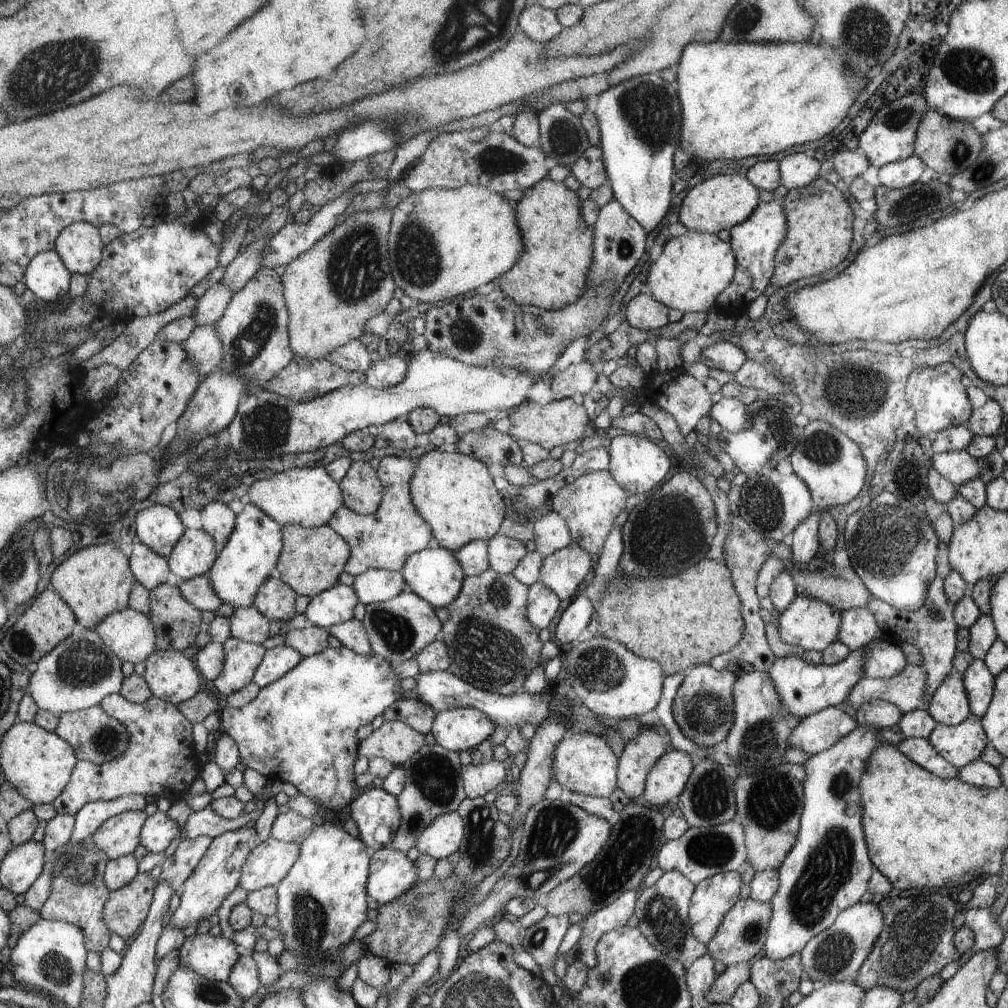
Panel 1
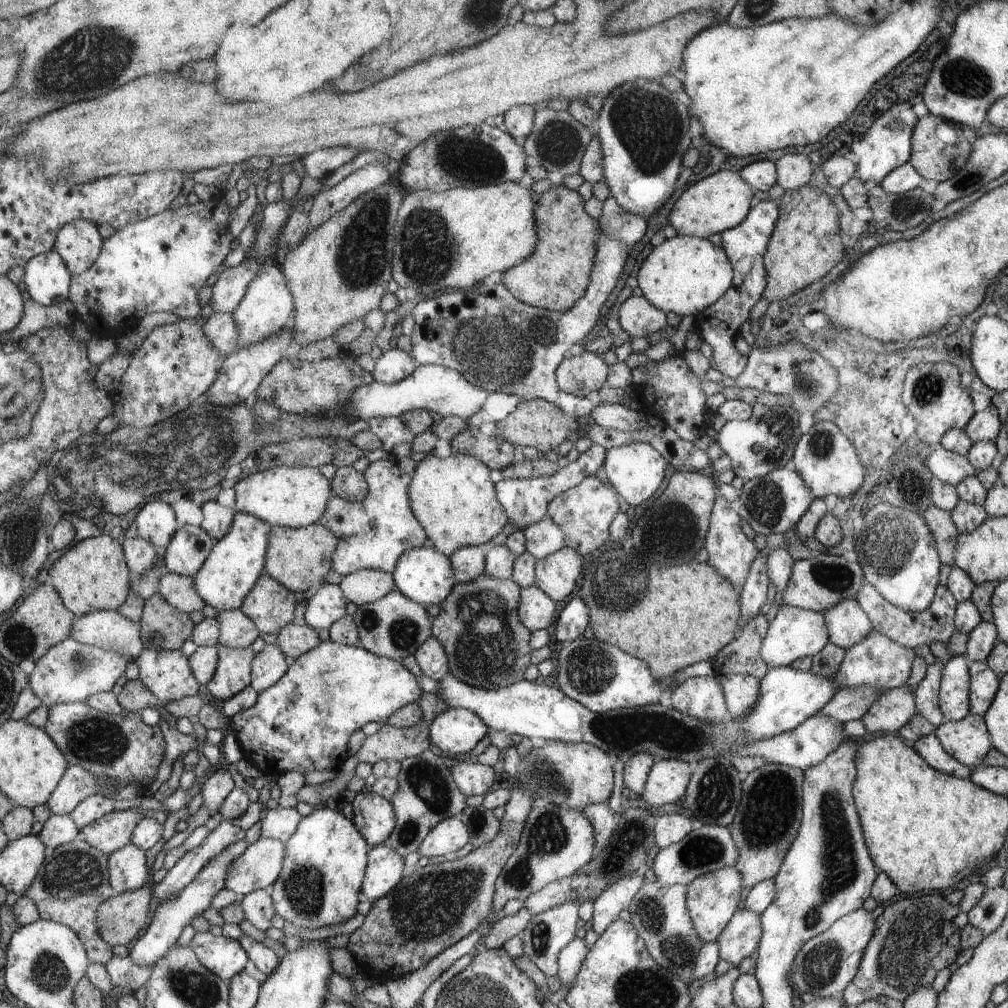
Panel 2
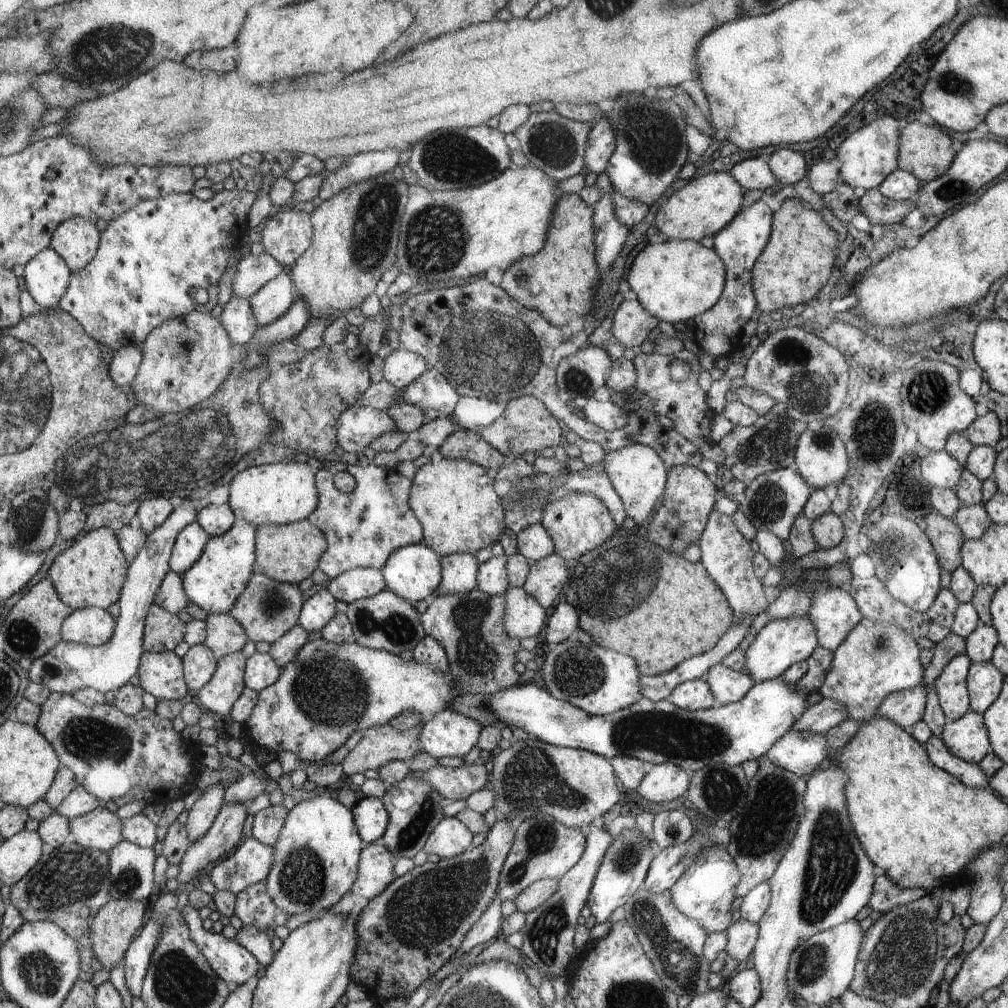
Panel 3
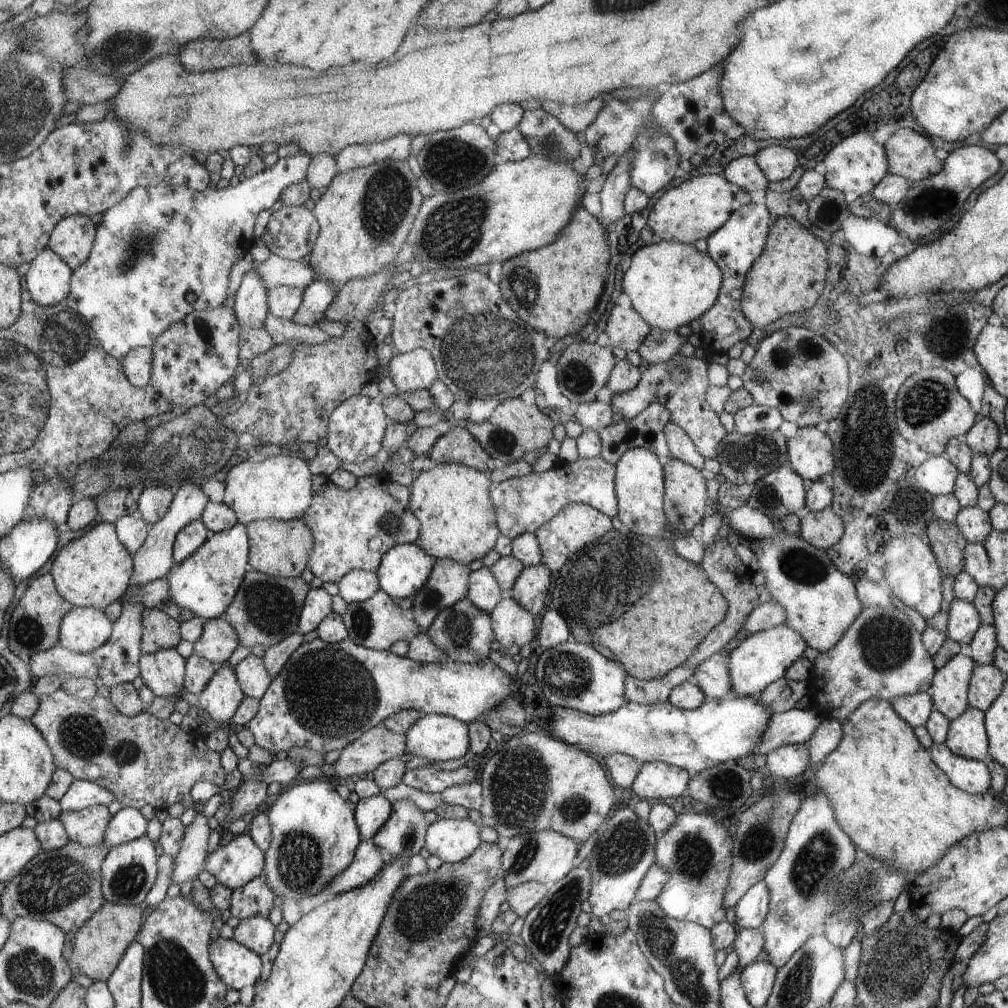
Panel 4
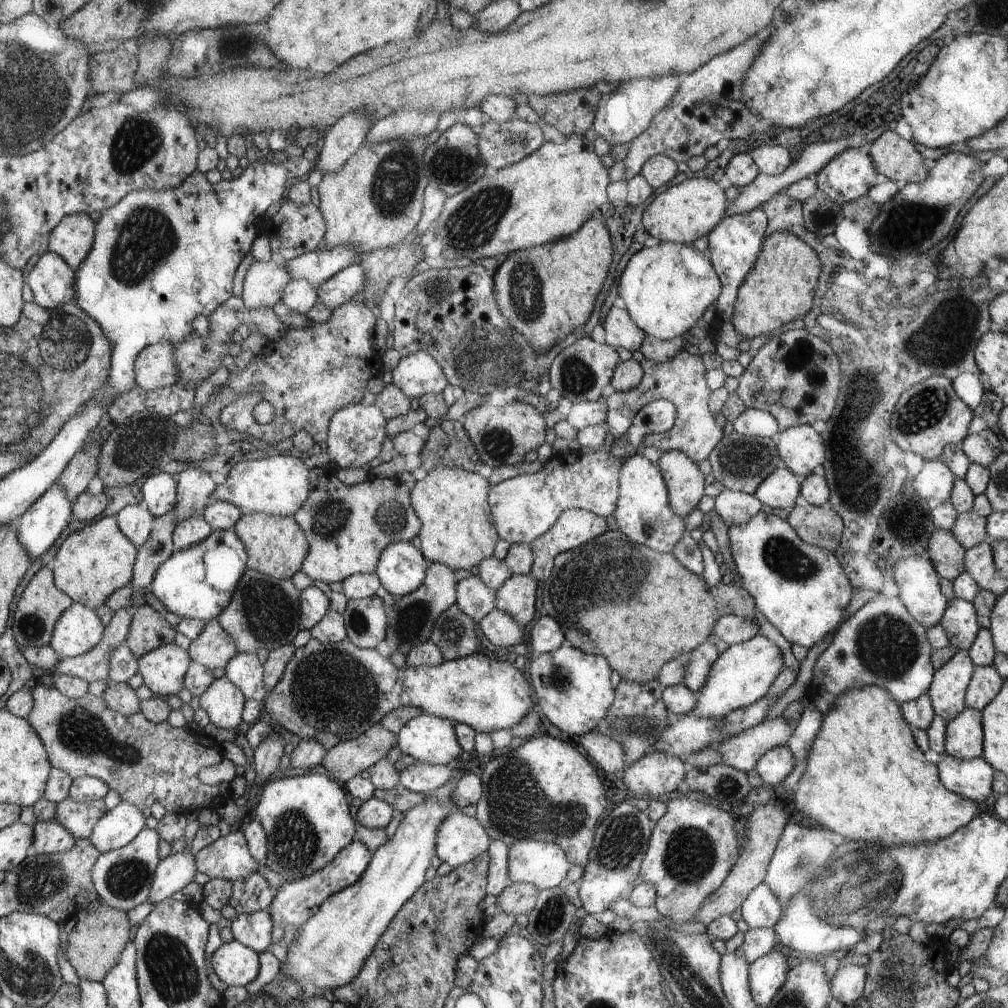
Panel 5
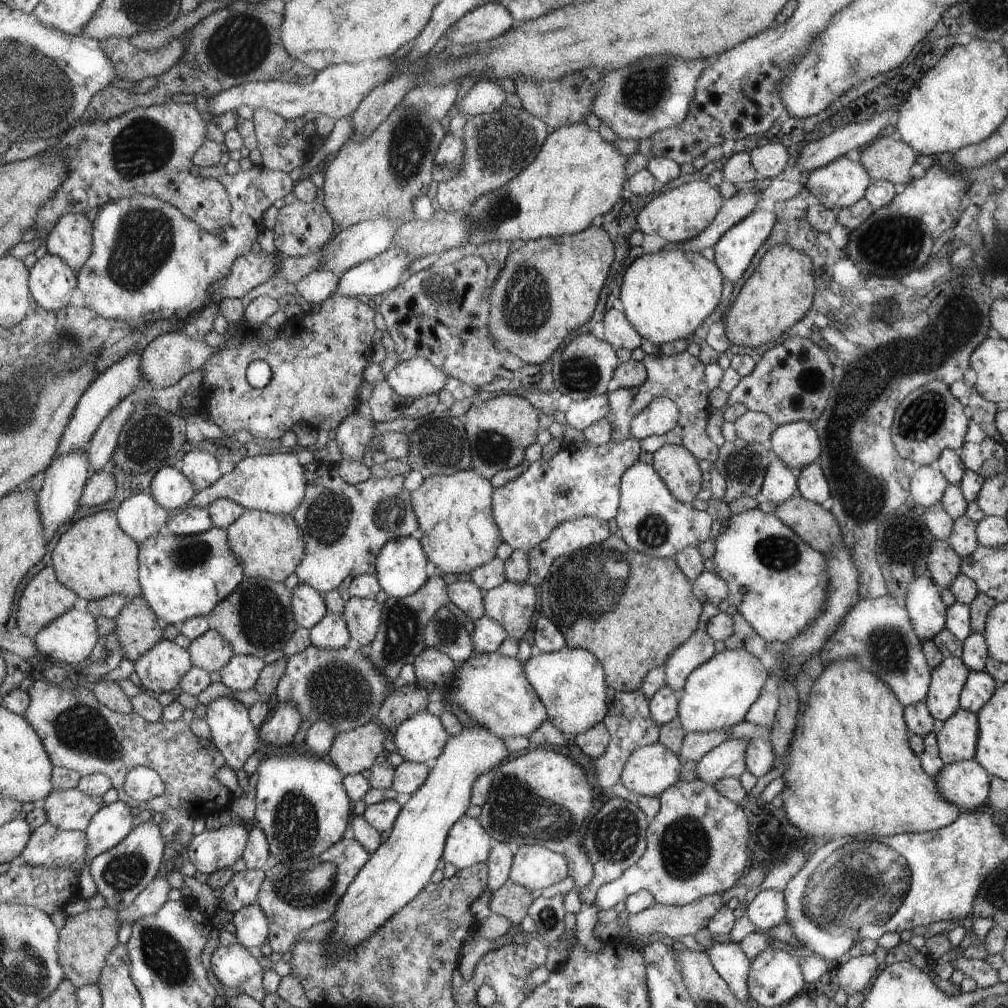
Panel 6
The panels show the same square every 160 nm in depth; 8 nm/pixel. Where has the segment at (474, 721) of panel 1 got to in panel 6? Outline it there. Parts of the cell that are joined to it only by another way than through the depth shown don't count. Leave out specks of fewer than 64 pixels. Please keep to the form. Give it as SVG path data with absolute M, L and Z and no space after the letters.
M425 711L414 714L414 717L402 722L398 729L392 731L392 740L396 744L396 752L404 758L404 761L429 764L442 754L446 742L449 742L449 735L444 730L440 718Z

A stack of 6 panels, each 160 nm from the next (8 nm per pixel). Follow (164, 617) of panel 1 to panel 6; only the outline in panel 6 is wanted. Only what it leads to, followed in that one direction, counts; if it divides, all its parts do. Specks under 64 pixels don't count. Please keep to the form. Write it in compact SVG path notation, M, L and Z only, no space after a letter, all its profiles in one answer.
M128 598L128 605L115 619L114 632L126 659L137 662L164 639L160 620L145 598Z

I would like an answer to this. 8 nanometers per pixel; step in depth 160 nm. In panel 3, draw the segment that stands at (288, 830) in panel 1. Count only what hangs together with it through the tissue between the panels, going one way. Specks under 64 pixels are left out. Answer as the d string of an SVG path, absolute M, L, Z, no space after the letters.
M270 805L254 815L252 834L254 839L273 847L278 840L280 831L285 825L289 810L282 805Z

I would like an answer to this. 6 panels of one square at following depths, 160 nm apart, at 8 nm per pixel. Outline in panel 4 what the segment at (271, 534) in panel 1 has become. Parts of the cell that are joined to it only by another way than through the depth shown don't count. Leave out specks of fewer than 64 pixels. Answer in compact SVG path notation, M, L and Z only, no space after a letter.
M237 522L228 530L212 533L200 549L193 552L184 562L173 565L172 572L167 578L172 601L176 602L180 608L188 608L196 617L202 617L206 621L222 617L225 610L232 604L237 590L241 588L245 574L249 571L249 533L245 525Z

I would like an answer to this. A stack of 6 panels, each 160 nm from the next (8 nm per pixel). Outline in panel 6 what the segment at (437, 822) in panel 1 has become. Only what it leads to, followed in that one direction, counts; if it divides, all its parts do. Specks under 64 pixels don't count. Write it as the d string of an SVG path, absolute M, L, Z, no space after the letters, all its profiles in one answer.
M465 816L450 830L443 860L457 870L487 862L495 842L477 819Z

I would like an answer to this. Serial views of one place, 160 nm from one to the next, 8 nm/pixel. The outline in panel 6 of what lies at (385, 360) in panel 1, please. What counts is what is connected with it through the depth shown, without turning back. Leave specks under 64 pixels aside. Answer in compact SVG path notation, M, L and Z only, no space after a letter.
M421 357L400 361L396 368L386 374L385 381L393 392L404 399L439 394L443 389L451 387L451 380Z

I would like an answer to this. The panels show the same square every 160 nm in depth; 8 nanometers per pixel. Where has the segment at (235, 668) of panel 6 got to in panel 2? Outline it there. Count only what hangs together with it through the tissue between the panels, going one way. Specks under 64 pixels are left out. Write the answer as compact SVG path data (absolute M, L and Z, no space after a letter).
M266 645L261 652L258 652L257 656L254 657L253 666L253 687L258 692L266 690L269 686L276 684L280 681L286 673L289 672L290 665L294 662L294 659L290 659L288 655L276 645Z

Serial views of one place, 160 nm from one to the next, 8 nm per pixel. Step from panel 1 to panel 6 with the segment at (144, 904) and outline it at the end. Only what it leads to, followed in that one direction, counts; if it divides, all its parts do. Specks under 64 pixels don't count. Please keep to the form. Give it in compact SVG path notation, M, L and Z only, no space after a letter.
M106 907L102 910L86 910L82 914L76 916L66 915L66 924L61 931L61 943L57 946L57 954L61 956L61 964L64 968L65 979L70 980L74 987L82 987L85 985L97 985L101 979L102 970L109 955L117 949L118 930L121 922L118 918L118 911Z

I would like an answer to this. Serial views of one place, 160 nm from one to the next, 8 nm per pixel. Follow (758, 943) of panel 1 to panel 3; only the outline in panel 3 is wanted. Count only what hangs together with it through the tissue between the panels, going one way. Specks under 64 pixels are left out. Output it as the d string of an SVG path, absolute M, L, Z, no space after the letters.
M736 917L725 931L727 932L727 945L724 953L738 960L742 965L744 961L749 963L759 935L759 924Z

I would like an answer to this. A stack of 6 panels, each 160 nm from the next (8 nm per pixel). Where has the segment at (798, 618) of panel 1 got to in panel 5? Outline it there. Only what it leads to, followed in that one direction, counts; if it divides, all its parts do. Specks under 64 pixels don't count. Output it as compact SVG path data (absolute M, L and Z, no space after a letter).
M758 634L750 640L730 645L710 669L709 677L699 692L697 705L691 713L704 718L722 718L734 709L751 705L768 694L772 683L784 667L782 650L766 635Z

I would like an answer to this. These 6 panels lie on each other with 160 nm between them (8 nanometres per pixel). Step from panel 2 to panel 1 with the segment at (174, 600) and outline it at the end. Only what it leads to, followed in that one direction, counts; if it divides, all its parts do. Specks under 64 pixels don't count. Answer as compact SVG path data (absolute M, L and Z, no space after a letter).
M207 574L190 580L179 580L176 586L198 610L215 612L220 608L220 604L223 603L213 589L213 583Z

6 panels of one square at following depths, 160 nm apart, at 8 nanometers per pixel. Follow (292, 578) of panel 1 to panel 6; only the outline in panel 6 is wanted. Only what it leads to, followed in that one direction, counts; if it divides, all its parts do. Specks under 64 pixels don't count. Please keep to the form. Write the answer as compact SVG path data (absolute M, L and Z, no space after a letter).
M261 510L245 511L227 528L229 543L241 559L244 575L248 578L283 582L296 572L305 560L305 537L292 514L274 514Z

